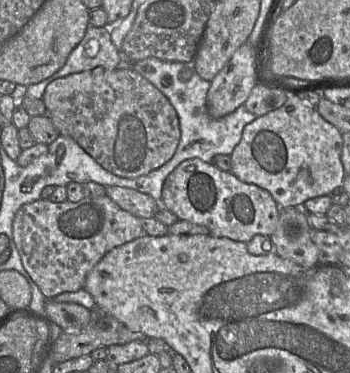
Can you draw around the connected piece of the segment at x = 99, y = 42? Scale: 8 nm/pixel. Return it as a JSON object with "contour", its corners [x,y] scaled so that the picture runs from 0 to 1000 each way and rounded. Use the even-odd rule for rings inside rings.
{"contour":[[[251,70],[237,105],[197,145],[183,177],[171,188],[157,193],[151,201],[131,209],[129,214],[103,225],[80,228],[74,255],[103,265],[120,265],[137,225],[163,209],[186,206],[191,201],[211,196],[260,188],[274,180],[294,180],[300,185],[320,188],[334,182],[340,169],[343,169],[343,153],[337,147],[329,121],[317,107],[314,75]]]}

